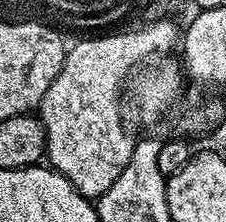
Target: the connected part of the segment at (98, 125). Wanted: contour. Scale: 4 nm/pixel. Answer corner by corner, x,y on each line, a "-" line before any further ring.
166,20
163,22
151,22
144,28
146,30
129,30
126,34
105,34
102,38
85,38
82,42
77,42
68,47
65,51
65,63
59,72
59,76
55,76
55,80
51,80
51,88
47,88
47,96
43,96
39,107
39,117
43,128
45,129
45,152
47,155
47,162
54,170
58,170
67,180
71,180
71,184
80,192
85,198
96,200
100,198
103,192
107,192
107,188
111,188
111,184
115,184
115,180
119,180
119,172
123,172
123,168
127,168
127,160
131,160
131,152
133,151
133,144
135,141
134,135
129,135
129,130
125,127
125,122
121,119
121,81
132,75
138,69
144,58
149,58
152,54
157,54
160,50
169,50
173,45
175,47
179,42
179,28
177,32
178,23
173,20

